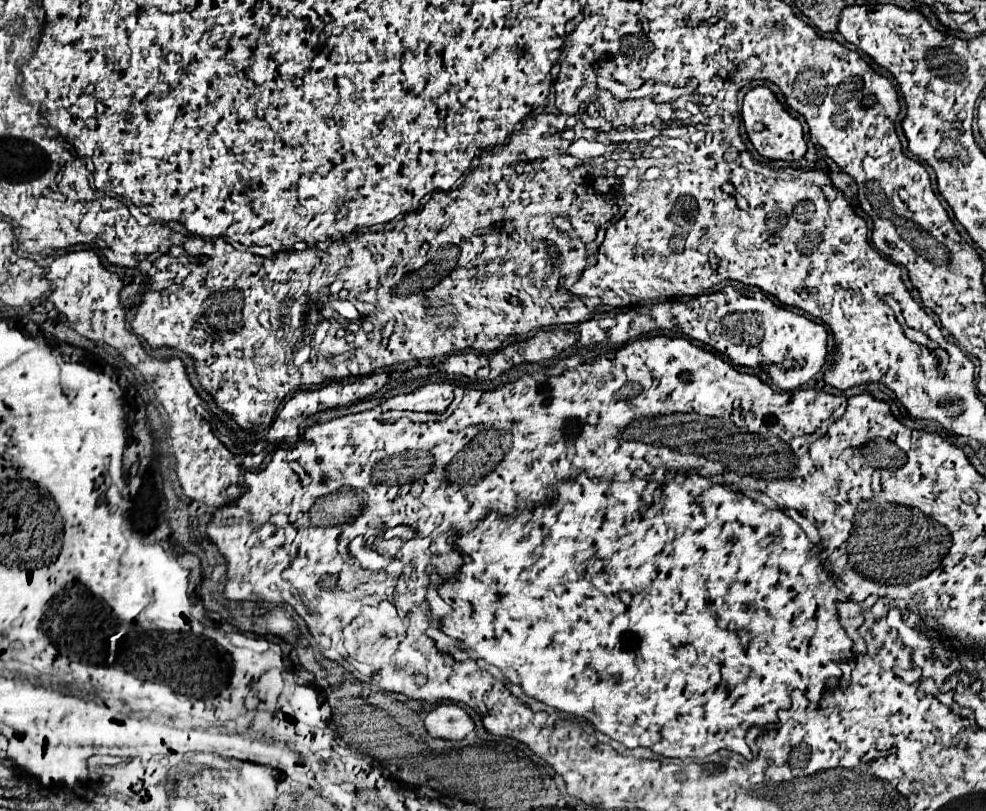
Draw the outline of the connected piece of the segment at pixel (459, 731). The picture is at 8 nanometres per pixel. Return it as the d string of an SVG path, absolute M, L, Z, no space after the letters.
M440 704L424 718L426 730L434 738L444 738L452 742L464 740L472 730L474 722L472 718L456 704Z

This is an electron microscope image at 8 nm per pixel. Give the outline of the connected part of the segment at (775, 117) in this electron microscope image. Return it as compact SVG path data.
M758 86L744 96L742 122L746 128L748 140L758 150L760 156L770 158L770 160L786 160L786 162L796 162L796 160L804 158L808 146L806 146L806 140L802 134L802 124L784 110L784 106L776 100L776 96L770 92L770 88Z

